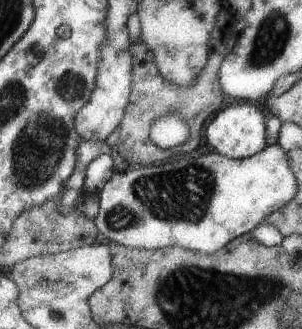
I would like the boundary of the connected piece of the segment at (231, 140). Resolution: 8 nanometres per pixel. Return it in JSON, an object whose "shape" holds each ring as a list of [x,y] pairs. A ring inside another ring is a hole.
{"shape":[[[242,101],[239,104],[225,104],[209,121],[204,130],[204,138],[217,154],[228,159],[244,159],[264,149],[264,116],[262,112]]]}

